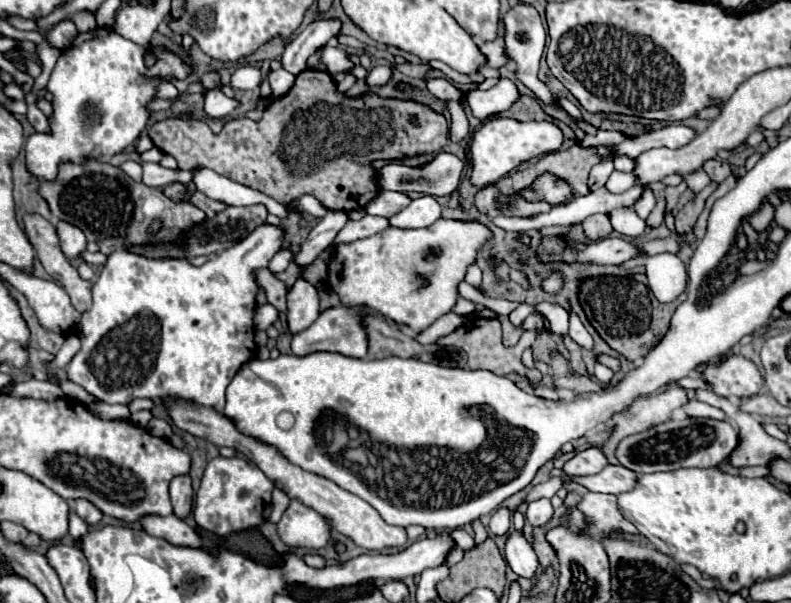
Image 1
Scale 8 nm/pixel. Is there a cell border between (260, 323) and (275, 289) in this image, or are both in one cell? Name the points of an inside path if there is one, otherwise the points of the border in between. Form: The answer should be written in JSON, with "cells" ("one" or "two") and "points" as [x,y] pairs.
{"cells":"two","points":[[268,302],[271,303],[271,305],[274,305],[280,311],[280,314],[282,316]]}

